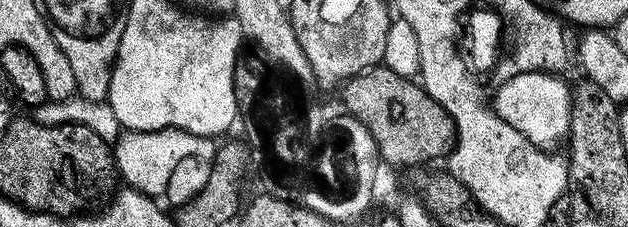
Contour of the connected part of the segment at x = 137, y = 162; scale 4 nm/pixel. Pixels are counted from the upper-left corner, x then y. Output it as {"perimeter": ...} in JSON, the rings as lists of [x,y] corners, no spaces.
{"perimeter":[[[166,127],[160,131],[132,131],[121,129],[114,141],[112,151],[115,160],[115,169],[129,187],[151,198],[158,198],[166,193],[168,179],[172,176],[173,168],[181,159],[198,156],[205,159],[209,153],[211,141],[204,136],[192,134],[182,128]]]}

